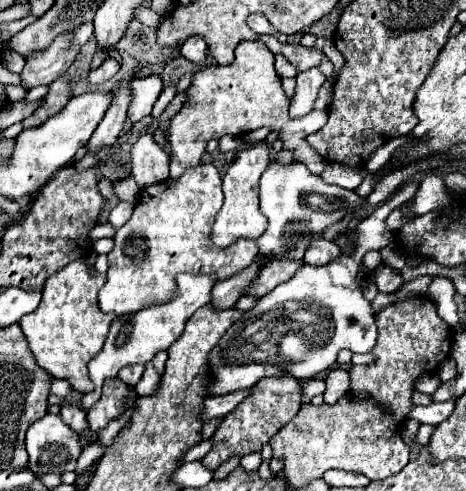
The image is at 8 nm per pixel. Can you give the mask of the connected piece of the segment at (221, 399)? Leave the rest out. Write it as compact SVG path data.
M243 388L235 390L223 396L211 396L205 400L205 412L203 412L203 422L215 418L215 416L227 416L231 410L235 410L245 398L249 398L253 388Z

